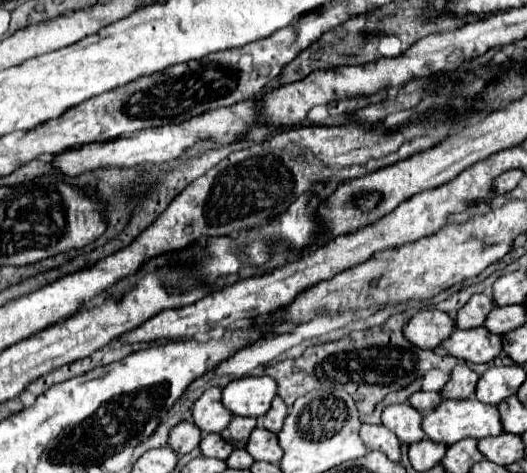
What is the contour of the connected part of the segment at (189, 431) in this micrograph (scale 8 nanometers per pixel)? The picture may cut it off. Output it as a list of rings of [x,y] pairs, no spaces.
[[[182,421],[178,423],[172,433],[170,433],[170,447],[178,453],[178,455],[186,455],[192,449],[196,449],[202,441],[202,431],[198,425]]]

